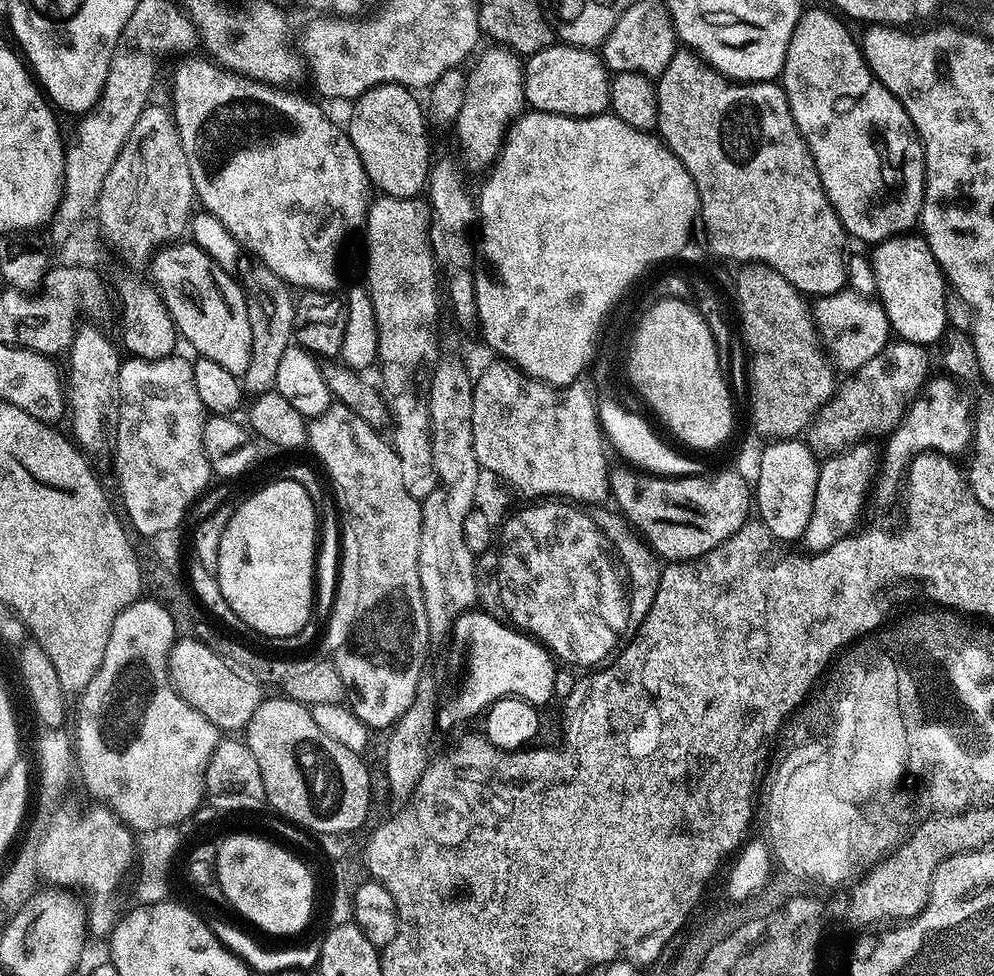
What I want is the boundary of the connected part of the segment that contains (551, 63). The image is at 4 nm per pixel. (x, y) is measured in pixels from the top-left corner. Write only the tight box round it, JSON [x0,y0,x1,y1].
[523,42,610,116]

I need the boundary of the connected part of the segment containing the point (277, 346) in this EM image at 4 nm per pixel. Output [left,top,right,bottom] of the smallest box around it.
[242,266,297,398]

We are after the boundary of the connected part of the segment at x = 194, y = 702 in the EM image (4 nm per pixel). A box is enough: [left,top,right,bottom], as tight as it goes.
[168,634,262,734]

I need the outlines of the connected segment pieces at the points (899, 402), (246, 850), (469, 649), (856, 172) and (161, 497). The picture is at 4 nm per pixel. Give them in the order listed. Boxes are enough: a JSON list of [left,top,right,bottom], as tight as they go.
[[806,339,929,454],[215,832,316,936],[439,611,557,725],[782,7,924,246],[114,354,214,538]]

